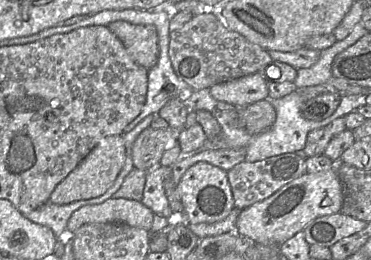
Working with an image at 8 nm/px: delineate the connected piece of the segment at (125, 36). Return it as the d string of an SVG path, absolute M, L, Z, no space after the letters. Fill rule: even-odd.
M117 20L107 27L122 42L138 65L147 70L156 65L159 58L159 43L155 26L136 25Z

